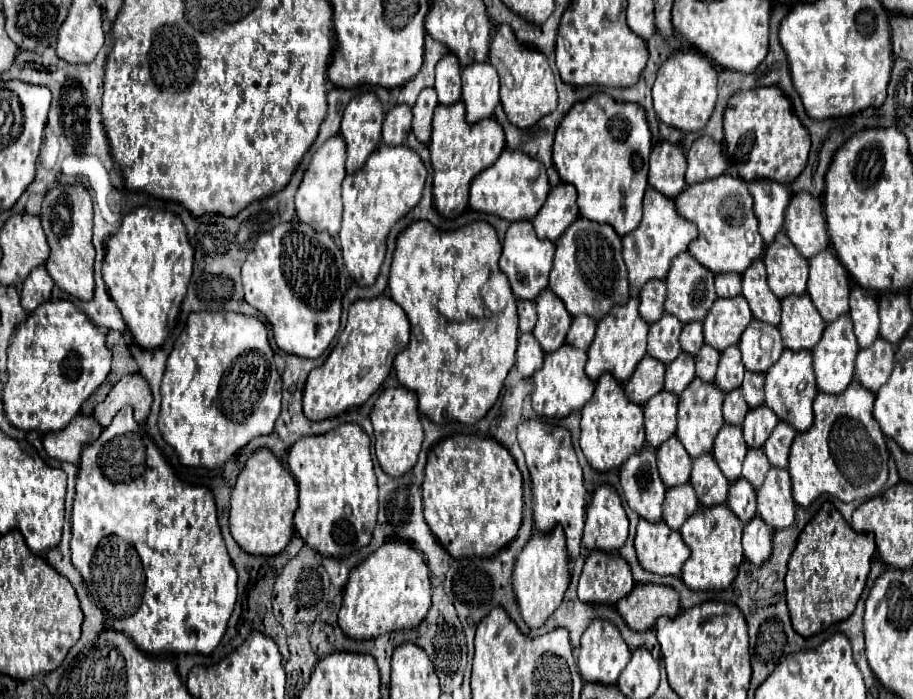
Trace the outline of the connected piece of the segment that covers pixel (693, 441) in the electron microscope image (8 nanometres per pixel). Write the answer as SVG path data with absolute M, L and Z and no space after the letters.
M695 377L691 385L679 395L679 427L677 427L677 437L685 445L687 453L697 459L703 453L709 453L713 449L713 441L717 437L717 431L723 427L723 415L721 415L721 405L723 405L725 393L715 385L715 383L705 383Z

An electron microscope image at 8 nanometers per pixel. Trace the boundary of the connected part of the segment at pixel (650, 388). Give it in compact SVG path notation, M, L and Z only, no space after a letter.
M649 355L643 357L643 361L639 361L639 369L631 375L631 381L625 383L625 395L637 405L647 403L655 393L663 391L663 375L665 363Z

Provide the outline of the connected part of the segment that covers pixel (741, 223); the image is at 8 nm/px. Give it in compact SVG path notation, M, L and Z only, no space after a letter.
M721 175L703 183L687 185L673 201L677 213L687 221L693 221L699 229L699 237L689 245L689 253L713 273L743 273L755 259L763 255L765 243L757 231L753 199L747 191L747 183L741 177Z

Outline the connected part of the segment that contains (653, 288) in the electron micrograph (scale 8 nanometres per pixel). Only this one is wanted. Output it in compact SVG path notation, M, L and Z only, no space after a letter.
M653 279L641 289L639 313L647 323L655 323L665 313L665 297L667 297L665 279Z

